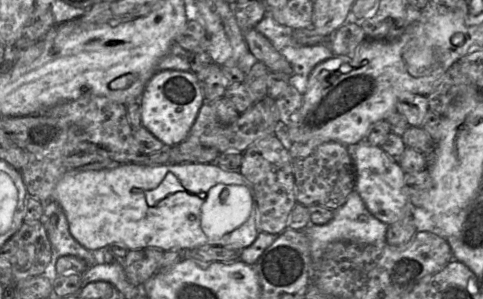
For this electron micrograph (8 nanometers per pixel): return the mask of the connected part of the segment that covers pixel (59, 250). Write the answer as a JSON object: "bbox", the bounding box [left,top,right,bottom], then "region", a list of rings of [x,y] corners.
{"bbox":[42,201,105,266],"region":[[[56,201],[44,202],[42,216],[52,249],[57,255],[73,255],[82,258],[89,266],[105,263],[102,261],[102,252],[88,250],[71,235],[67,218]]]}

